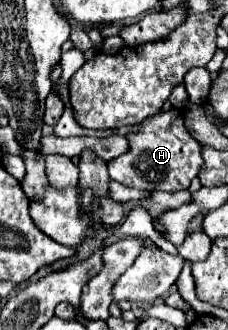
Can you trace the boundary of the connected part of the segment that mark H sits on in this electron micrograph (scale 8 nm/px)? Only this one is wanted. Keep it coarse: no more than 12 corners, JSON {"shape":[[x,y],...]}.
{"shape":[[175,108],[143,120],[111,180],[187,190],[201,144]]}

